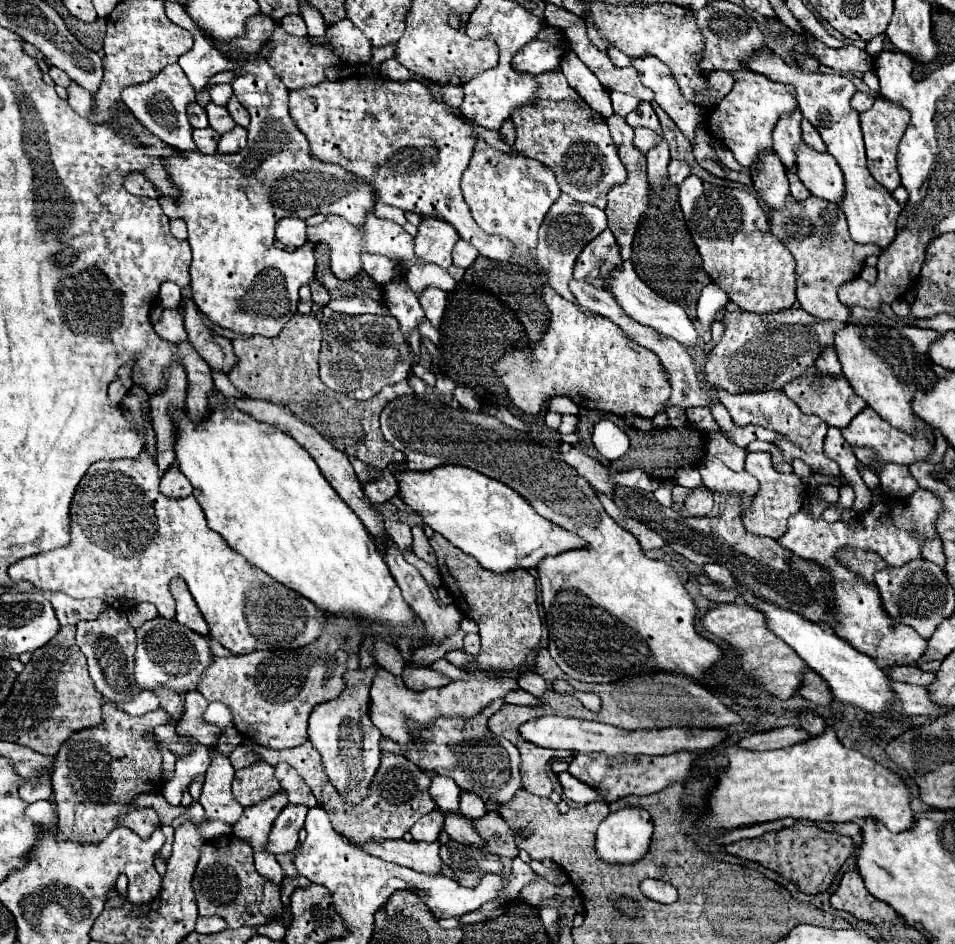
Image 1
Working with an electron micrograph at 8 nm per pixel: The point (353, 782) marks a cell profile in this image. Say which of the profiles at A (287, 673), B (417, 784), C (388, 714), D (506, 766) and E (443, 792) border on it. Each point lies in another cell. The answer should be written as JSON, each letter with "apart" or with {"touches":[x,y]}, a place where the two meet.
{"A":{"touches":[327,700]},"B":{"touches":[333,783]},"C":{"touches":[368,705]},"D":{"touches":[379,744]},"E":"apart"}

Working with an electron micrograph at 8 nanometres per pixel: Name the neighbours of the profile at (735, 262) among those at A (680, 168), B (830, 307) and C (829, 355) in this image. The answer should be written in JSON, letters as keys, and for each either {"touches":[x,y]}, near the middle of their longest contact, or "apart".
{"A":{"touches":[683,180]},"B":{"touches":[789,253]},"C":"apart"}

